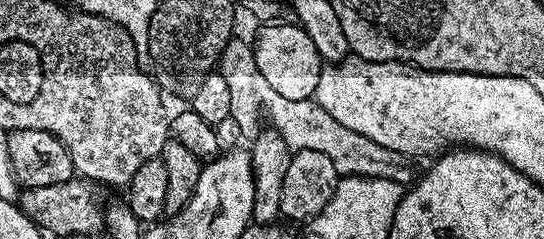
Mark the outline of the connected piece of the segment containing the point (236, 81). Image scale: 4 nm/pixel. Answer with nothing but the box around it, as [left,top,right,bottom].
[217,38,412,186]

